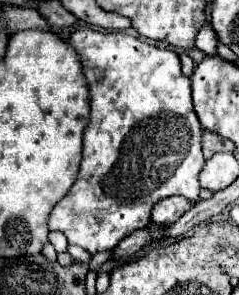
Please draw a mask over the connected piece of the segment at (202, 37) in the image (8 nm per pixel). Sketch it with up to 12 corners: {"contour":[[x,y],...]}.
{"contour":[[205,20],[197,34],[197,48],[207,56],[217,54],[217,40]]}

